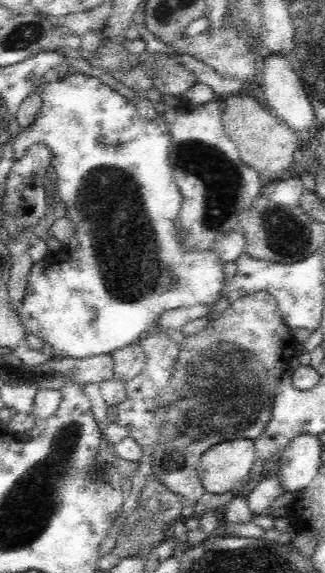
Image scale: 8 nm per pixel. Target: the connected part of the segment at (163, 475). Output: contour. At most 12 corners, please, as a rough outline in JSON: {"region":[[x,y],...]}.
{"region":[[265,291],[184,336],[152,474],[199,501],[208,448],[254,441],[297,354]]}

